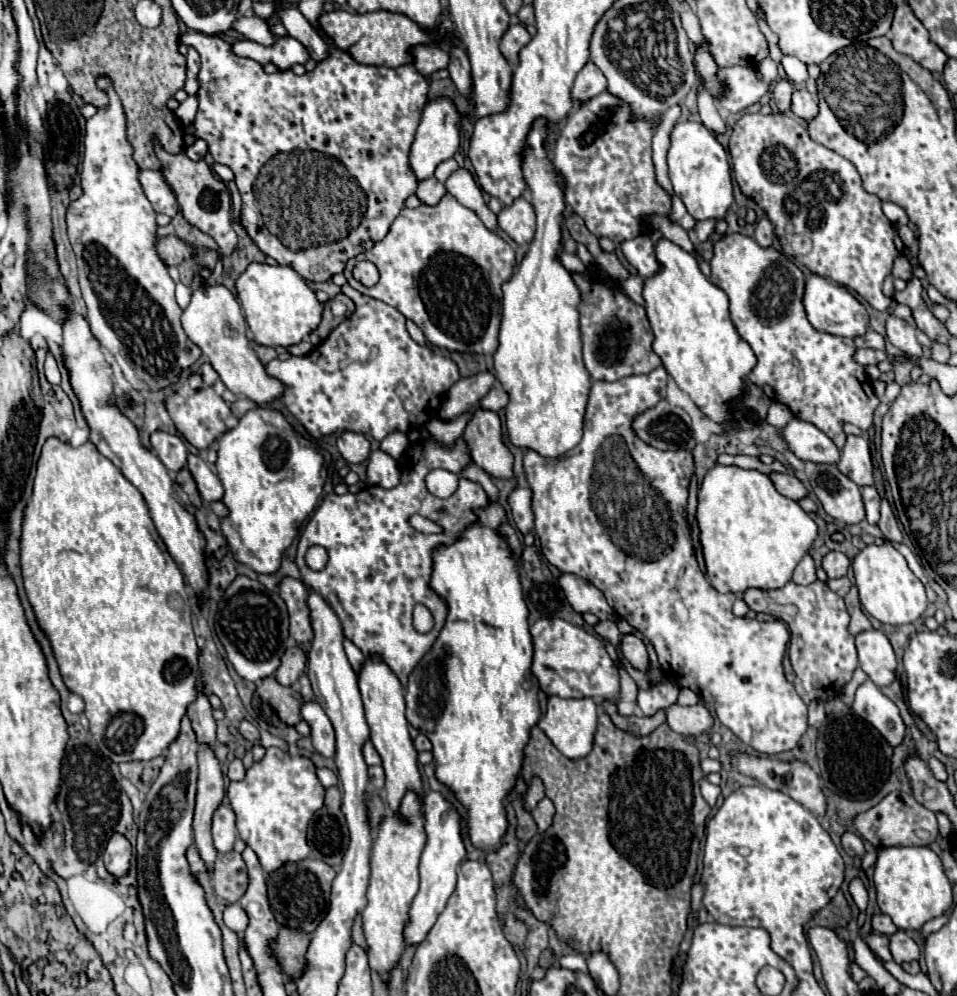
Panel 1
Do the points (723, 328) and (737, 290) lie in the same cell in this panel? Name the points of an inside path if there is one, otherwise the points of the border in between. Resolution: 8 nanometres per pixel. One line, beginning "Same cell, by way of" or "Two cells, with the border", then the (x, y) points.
Two cells, with the border (709, 277), (712, 284), (718, 286), (727, 294), (732, 322), (741, 339), (748, 342), (756, 355), (756, 367), (750, 372), (746, 380)

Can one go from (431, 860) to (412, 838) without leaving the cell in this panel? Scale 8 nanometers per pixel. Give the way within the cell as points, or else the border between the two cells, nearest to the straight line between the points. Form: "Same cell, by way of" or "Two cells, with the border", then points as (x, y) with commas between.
Two cells, with the border (404, 935), (404, 930), (409, 924), (412, 902), (419, 892), (418, 866), (427, 838), (426, 831), (424, 830), (422, 802)

